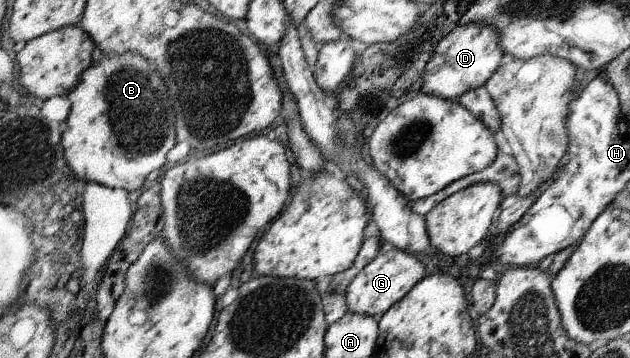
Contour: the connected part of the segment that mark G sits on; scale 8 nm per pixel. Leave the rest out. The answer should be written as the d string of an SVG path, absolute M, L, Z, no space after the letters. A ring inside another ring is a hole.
M391 246L390 249L384 248L348 284L348 312L382 317L426 277L426 270L417 258L402 250L392 251Z

